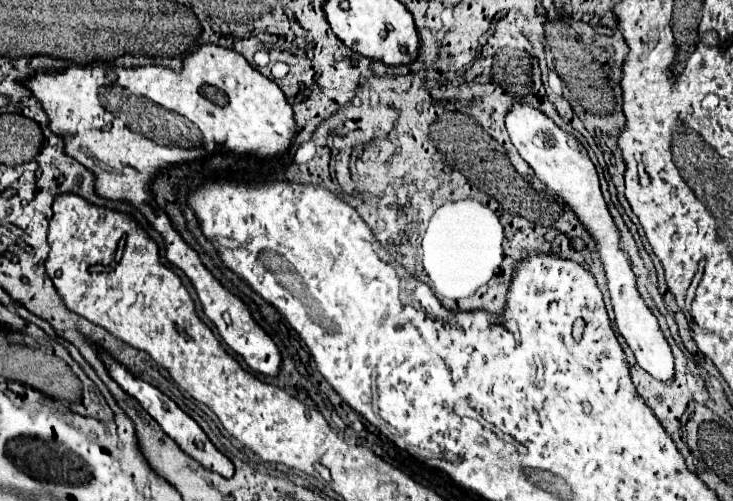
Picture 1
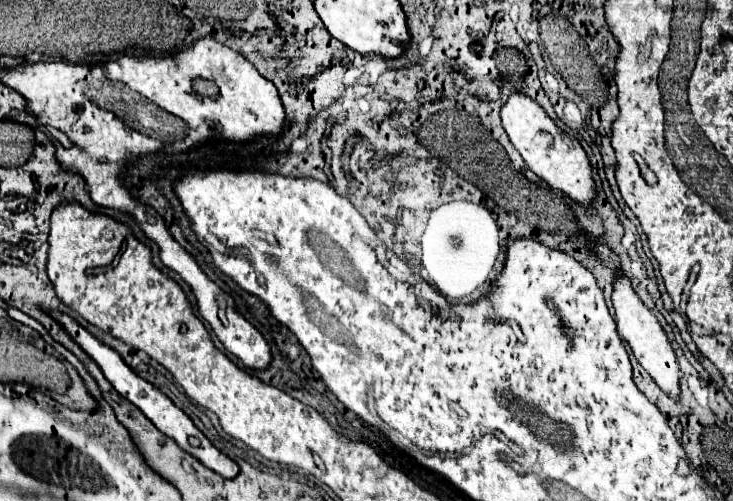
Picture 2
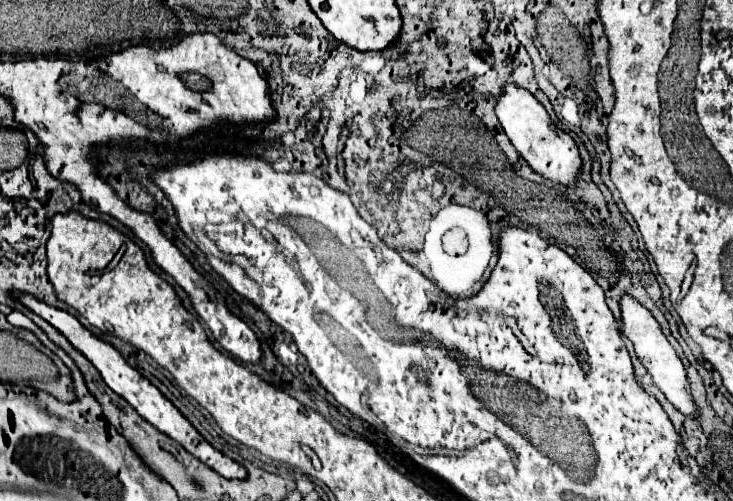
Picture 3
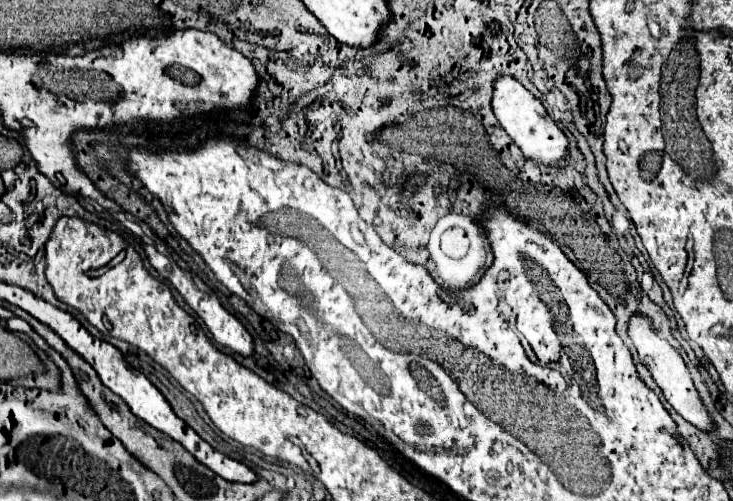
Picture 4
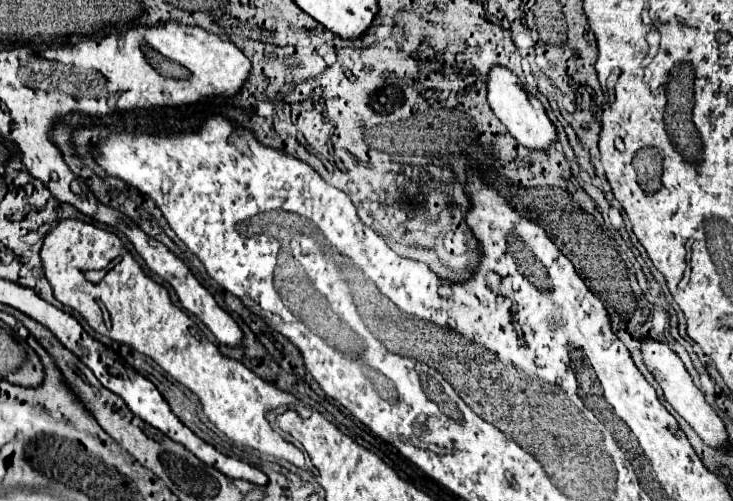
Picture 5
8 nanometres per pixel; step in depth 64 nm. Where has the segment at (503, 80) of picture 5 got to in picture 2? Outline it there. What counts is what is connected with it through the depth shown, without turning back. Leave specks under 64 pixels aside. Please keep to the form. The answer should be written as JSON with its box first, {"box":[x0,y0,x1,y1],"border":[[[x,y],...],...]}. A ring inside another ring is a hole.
{"box":[500,92,596,206],"border":[[[514,92],[508,96],[504,106],[500,108],[500,118],[510,142],[514,144],[514,148],[524,158],[526,166],[536,176],[548,182],[554,190],[564,192],[566,196],[570,196],[572,200],[578,200],[584,206],[588,206],[594,200],[596,190],[594,190],[592,170],[590,170],[586,152],[582,150],[576,138],[570,138],[566,132],[562,132],[554,124],[554,120],[544,112],[544,108],[538,102],[534,102],[530,96],[522,92]]]}

